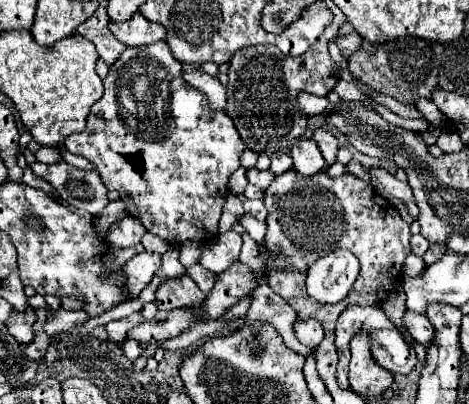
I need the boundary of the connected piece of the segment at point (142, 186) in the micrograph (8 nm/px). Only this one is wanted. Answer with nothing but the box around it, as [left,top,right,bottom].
[64,41,246,245]

